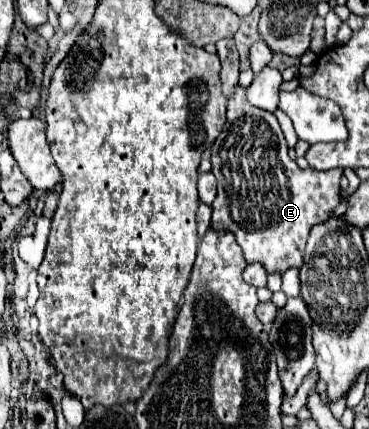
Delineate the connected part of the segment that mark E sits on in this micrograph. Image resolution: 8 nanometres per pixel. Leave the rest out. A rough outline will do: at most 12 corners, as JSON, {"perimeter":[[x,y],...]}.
{"perimeter":[[246,89],[212,145],[212,229],[300,267],[342,169],[300,169]]}

